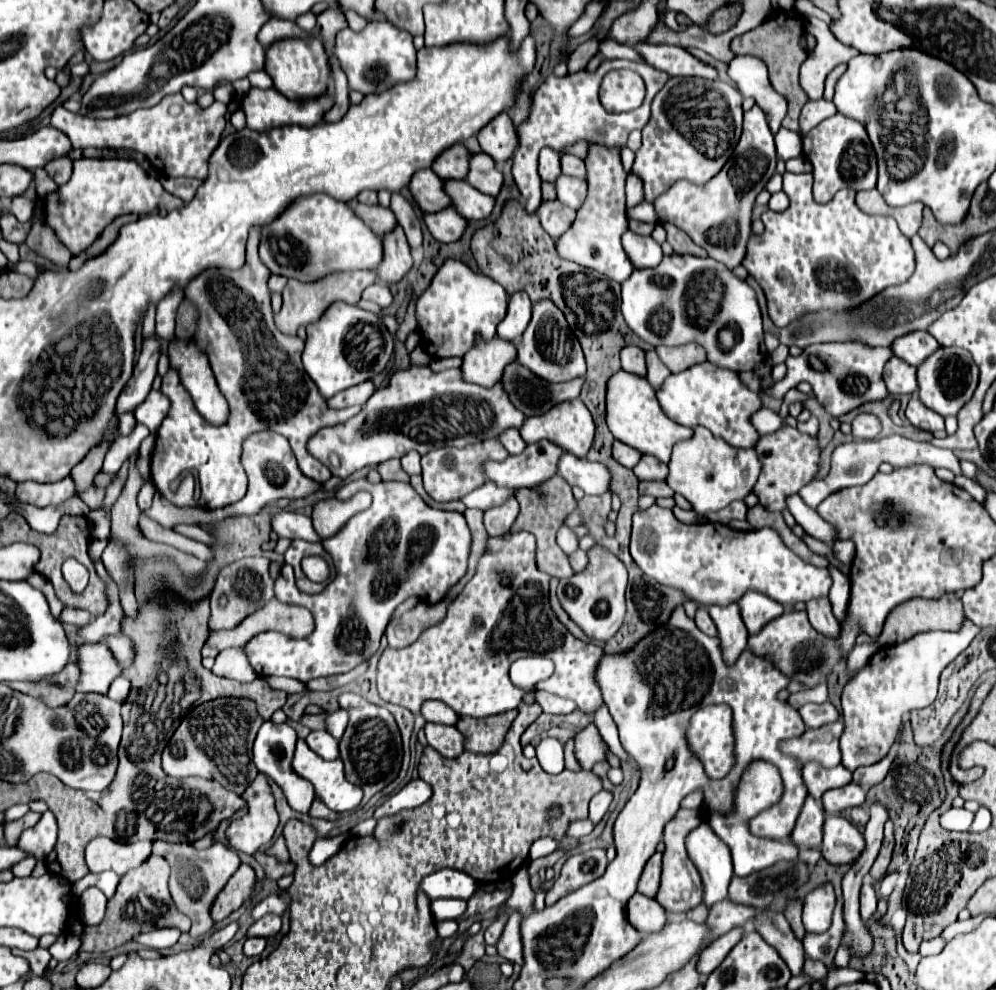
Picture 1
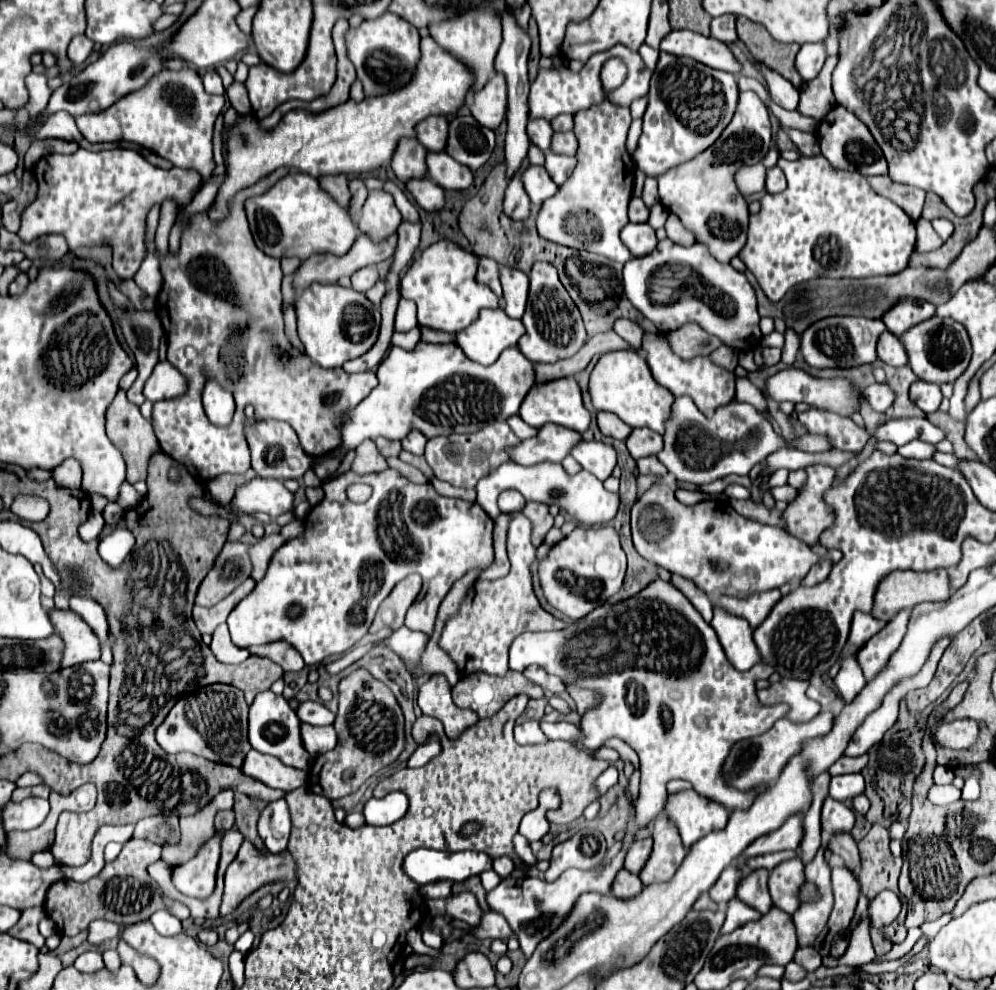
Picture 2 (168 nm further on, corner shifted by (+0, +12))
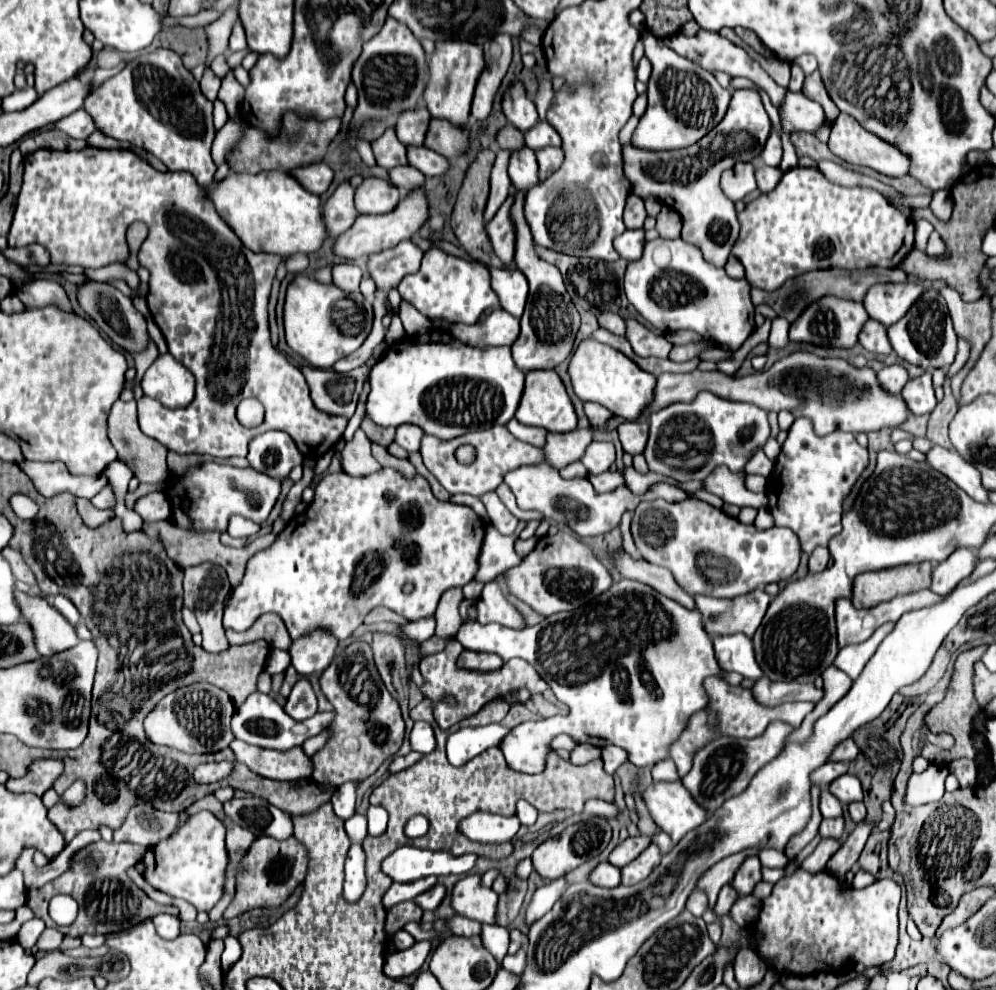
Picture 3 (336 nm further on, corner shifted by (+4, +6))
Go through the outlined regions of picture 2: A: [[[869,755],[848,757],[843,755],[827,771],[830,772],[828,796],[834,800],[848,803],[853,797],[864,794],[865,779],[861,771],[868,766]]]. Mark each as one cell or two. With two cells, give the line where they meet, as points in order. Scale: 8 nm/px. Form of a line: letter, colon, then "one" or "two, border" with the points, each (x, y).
A: two, border (860, 773), (854, 772), (831, 776)

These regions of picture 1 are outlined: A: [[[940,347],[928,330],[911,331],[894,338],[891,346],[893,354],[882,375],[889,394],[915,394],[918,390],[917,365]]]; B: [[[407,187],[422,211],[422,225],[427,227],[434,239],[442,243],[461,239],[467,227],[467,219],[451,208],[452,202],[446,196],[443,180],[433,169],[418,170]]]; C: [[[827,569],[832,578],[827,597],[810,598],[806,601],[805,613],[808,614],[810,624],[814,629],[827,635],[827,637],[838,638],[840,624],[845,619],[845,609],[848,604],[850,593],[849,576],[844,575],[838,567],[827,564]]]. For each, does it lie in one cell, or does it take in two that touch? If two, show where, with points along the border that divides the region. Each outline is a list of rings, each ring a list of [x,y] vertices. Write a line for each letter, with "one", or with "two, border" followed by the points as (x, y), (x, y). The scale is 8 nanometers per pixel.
A: two, border (893, 354), (905, 360), (916, 368)
B: two, border (450, 207), (448, 206), (434, 212), (422, 212)
C: two, border (828, 596), (832, 614), (840, 622)

